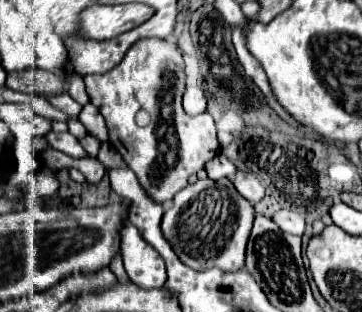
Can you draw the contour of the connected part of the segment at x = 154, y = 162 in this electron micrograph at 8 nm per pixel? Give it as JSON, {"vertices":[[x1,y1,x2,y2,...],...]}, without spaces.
{"vertices":[[173,37,171,39,141,39,141,43,135,43,127,51,125,59,113,71,103,75,87,75,85,85,87,85,87,95,91,103,99,107,107,123,109,143,123,155,123,159,135,171,139,183,155,201,165,203,173,199,173,195,187,185,189,175,203,169,203,165,217,155,219,141,215,135,213,117,209,113,189,117,183,111,181,95,185,93,185,63,183,63,183,53,179,51,179,45]]}

